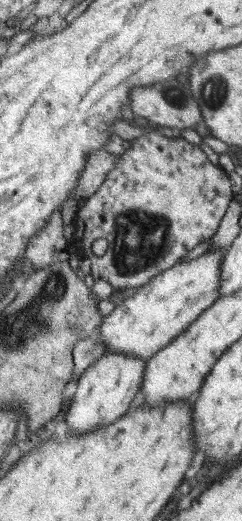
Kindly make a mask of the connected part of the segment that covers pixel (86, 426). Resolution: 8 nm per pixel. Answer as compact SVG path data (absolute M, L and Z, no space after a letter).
M107 350L78 378L77 390L70 399L69 410L64 419L68 425L68 433L88 433L123 418L127 414L127 409L136 402L137 395L142 389L145 371L144 359Z

